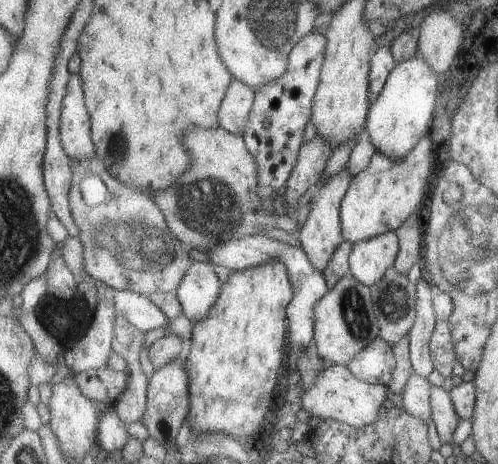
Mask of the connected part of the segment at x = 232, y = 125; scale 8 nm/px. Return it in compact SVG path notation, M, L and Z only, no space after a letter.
M234 79L218 112L220 126L243 137L255 99L256 92L248 84Z

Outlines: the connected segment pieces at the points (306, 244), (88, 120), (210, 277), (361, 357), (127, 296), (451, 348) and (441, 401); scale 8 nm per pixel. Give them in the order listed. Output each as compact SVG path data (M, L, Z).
M345 166L339 173L334 175L319 190L312 191L309 216L299 232L299 240L303 250L309 255L314 268L325 272L330 260L334 258L334 252L339 245L343 244L344 232L342 227L342 202L351 186L353 175Z
M80 74L72 75L69 81L60 129L65 150L72 159L86 161L96 155L92 116L86 105L86 92Z
M195 261L176 291L184 314L194 324L206 319L222 295L223 285L209 264Z
M380 336L365 347L348 364L359 380L388 385L391 382L397 359L394 346Z
M116 289L111 298L116 302L116 312L124 314L129 322L132 322L144 333L149 330L157 330L170 321L163 309L155 304L149 296L140 296L133 291Z
M440 318L437 321L430 345L433 368L444 378L454 378L453 368L457 366L459 360L448 319Z
M434 387L431 389L433 421L436 424L437 432L442 443L450 444L452 447L453 434L457 430L457 426L461 424L462 418L456 411L450 392L445 392L442 387Z

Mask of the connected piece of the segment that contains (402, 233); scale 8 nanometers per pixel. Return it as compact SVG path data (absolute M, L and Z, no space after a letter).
M413 214L396 230L400 240L400 249L394 267L404 275L409 274L421 258L421 239L425 236L419 232L417 223L417 214Z

